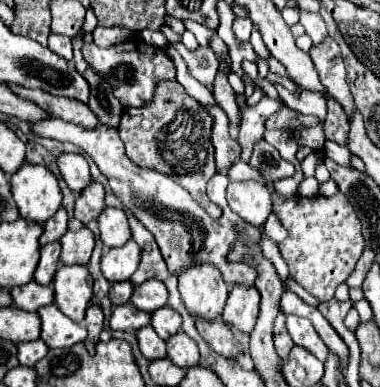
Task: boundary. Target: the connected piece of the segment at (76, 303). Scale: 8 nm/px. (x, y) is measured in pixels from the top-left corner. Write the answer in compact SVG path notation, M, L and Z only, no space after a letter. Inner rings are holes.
M83 265L61 267L55 273L53 287L55 287L57 307L67 317L81 323L85 317L85 311L89 307L91 295L93 295L93 277L89 275L87 267L83 267Z

